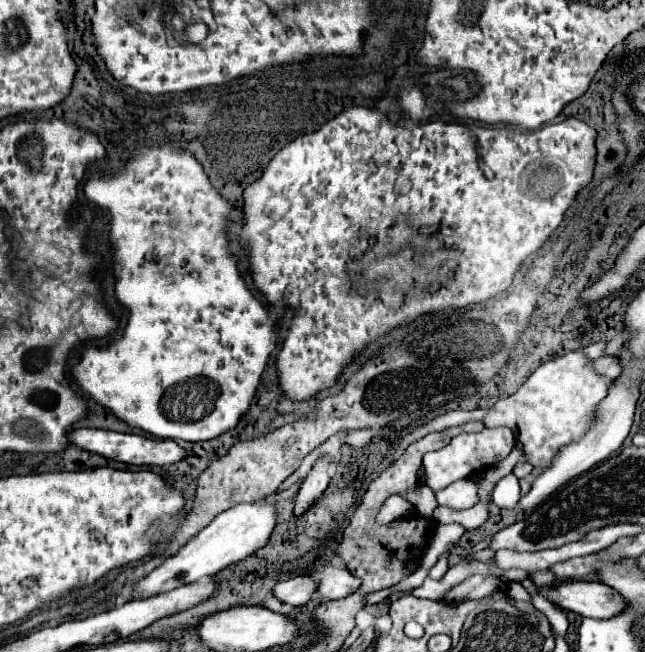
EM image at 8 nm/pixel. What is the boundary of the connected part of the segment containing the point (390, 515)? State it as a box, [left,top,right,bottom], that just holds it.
[379,496,411,524]

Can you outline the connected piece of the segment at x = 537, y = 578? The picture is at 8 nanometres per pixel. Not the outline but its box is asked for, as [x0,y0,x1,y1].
[531,572,557,588]

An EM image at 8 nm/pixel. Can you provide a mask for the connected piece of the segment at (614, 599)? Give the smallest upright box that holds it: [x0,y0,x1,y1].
[539,580,627,618]

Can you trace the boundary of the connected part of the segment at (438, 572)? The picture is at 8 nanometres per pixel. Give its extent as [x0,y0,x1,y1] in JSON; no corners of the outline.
[429,550,449,580]

